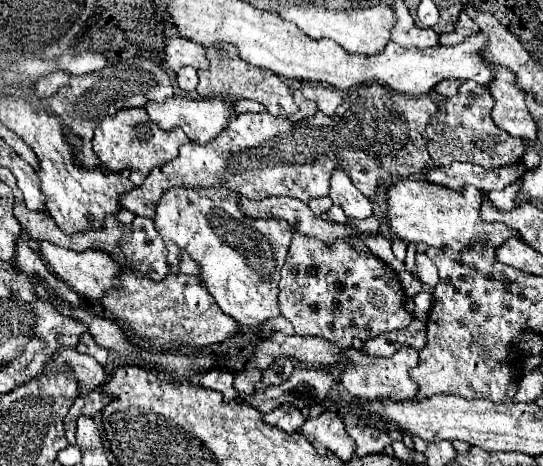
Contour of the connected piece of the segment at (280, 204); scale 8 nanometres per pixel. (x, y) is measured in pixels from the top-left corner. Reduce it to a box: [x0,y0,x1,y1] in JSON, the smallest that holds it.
[238,194,358,244]

